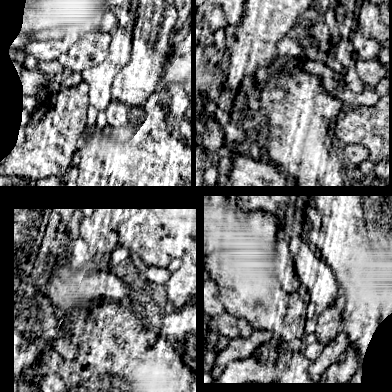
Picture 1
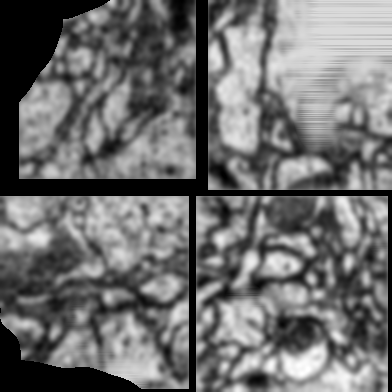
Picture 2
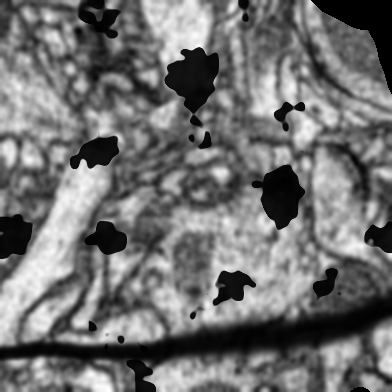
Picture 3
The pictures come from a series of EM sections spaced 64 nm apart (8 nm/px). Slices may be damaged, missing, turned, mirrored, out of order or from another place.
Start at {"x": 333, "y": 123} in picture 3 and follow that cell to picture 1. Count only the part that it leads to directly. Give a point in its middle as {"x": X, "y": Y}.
{"x": 92, "y": 50}

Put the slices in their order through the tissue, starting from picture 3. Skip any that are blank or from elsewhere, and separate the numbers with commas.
3, 1, 2

